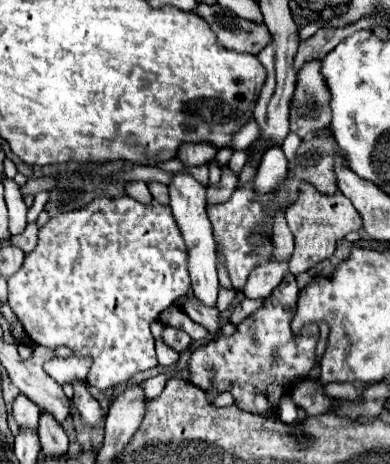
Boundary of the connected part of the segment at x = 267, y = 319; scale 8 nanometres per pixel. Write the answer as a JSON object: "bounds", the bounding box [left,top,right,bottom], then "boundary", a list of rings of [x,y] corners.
{"bounds":[190,274,320,418],"boundary":[[[292,274],[284,278],[284,282],[266,298],[264,306],[256,310],[252,316],[248,316],[242,324],[238,324],[236,332],[224,340],[212,340],[192,352],[190,358],[190,372],[192,372],[192,384],[206,392],[230,392],[234,396],[234,402],[238,408],[252,412],[252,414],[264,414],[274,418],[278,400],[284,392],[290,392],[290,384],[294,378],[304,378],[314,366],[316,366],[316,344],[320,338],[318,324],[308,324],[302,330],[302,336],[296,338],[290,330],[292,316],[296,312],[296,300],[298,300],[298,286]]]}

